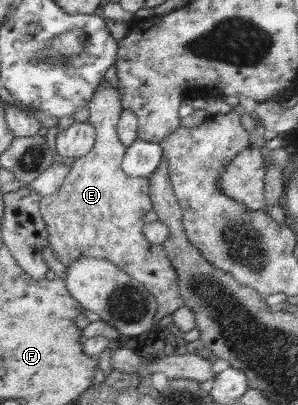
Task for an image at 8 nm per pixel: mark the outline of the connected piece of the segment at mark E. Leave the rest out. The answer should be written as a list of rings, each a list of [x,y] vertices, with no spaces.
[[[103,80],[94,93],[94,99],[90,101],[88,111],[90,119],[87,123],[94,127],[96,133],[94,149],[88,155],[76,158],[72,169],[68,172],[58,191],[47,197],[42,197],[39,203],[41,217],[47,230],[48,246],[66,267],[72,260],[83,257],[107,259],[114,263],[118,269],[130,275],[132,279],[144,283],[151,295],[155,295],[157,298],[158,307],[155,319],[159,321],[165,315],[184,306],[186,301],[183,301],[178,293],[176,270],[170,263],[166,250],[162,244],[150,243],[144,238],[146,224],[143,217],[153,209],[149,194],[150,186],[147,178],[134,177],[122,170],[122,161],[124,161],[127,148],[119,140],[116,130],[122,114],[118,91]]]

